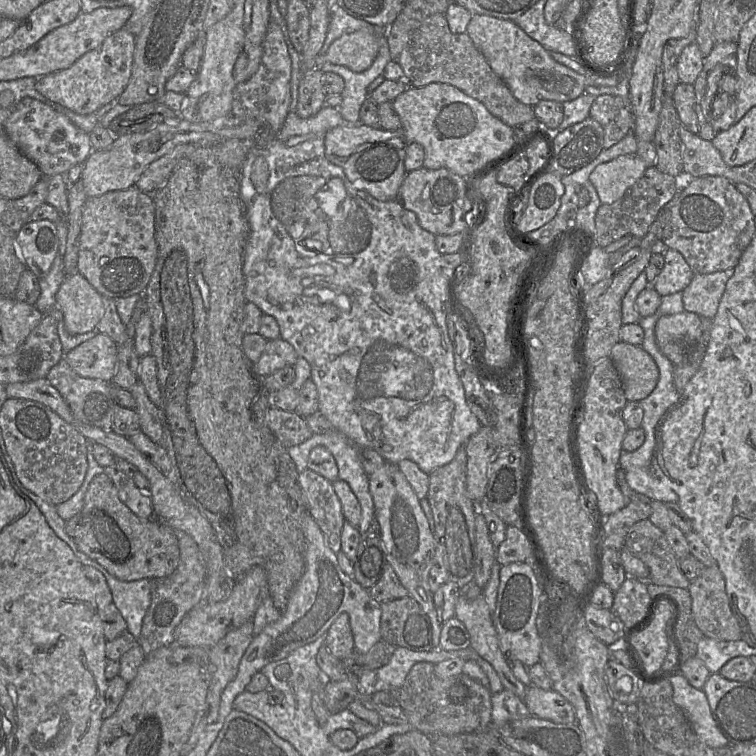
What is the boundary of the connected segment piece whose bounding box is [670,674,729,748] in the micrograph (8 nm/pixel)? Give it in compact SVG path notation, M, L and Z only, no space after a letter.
M682 674L673 676L670 682L674 703L686 714L699 739L712 748L729 745L713 717L704 691L691 686Z

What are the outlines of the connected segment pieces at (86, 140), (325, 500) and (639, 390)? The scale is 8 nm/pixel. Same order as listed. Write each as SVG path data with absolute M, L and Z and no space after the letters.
M33 98L22 99L4 123L3 128L19 151L37 165L43 177L65 174L74 165L84 164L93 151L89 133L78 128L67 116L57 112L50 105Z
M310 469L299 473L298 483L307 499L309 514L323 532L328 546L337 554L341 551L345 518L333 484Z
M620 341L612 348L610 358L620 375L627 401L640 402L657 386L658 366L642 346Z

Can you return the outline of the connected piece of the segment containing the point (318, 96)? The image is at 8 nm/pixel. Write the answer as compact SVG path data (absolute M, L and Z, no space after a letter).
M313 68L301 77L298 87L296 113L306 119L315 116L323 107L326 95L322 90L323 72Z

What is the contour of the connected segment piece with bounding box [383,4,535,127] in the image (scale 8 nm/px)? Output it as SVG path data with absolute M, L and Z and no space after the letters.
M405 4L397 18L383 30L391 60L401 66L412 87L424 87L430 83L450 84L481 102L493 116L510 127L518 127L535 118L534 108L513 96L470 36L466 32L451 32L445 14L424 14Z

